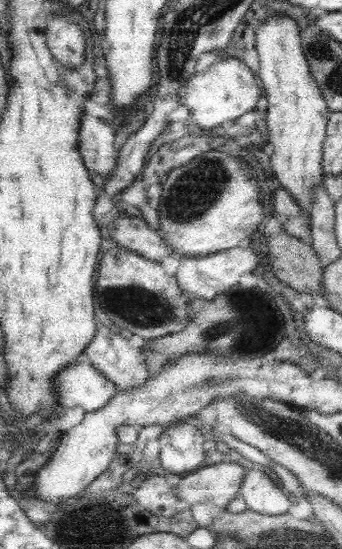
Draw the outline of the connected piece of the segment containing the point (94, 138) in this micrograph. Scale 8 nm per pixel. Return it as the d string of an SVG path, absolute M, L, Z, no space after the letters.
M81 113L77 133L77 149L85 168L101 177L107 177L115 167L116 150L113 147L116 129L105 121Z

